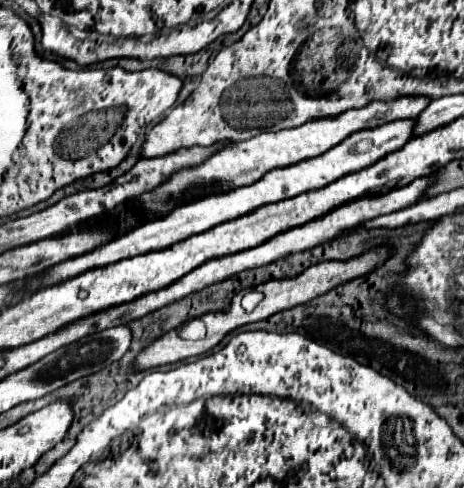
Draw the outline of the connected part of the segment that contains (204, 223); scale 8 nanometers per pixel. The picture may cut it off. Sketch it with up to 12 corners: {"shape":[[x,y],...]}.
{"shape":[[415,119],[361,129],[35,277],[31,291],[325,187],[401,149]]}

